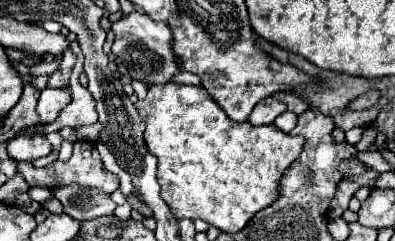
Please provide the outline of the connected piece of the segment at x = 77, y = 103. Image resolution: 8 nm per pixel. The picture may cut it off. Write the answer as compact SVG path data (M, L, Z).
M74 40L70 44L70 48L74 50L77 56L76 66L70 74L70 92L72 92L70 104L62 108L60 116L54 122L23 129L16 134L17 136L46 135L50 132L60 131L64 126L70 126L70 128L72 126L84 126L84 124L94 124L98 120L98 114L96 114L96 108L94 108L94 98L78 82L78 76L83 71L84 62L84 55L79 47L78 40Z

